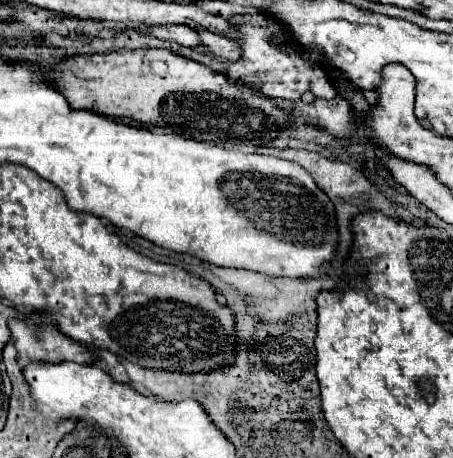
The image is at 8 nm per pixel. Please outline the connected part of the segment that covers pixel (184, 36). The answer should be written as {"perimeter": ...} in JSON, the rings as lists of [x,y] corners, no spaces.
{"perimeter":[[[154,26],[154,28],[144,28],[142,32],[150,34],[154,38],[172,40],[172,42],[178,42],[178,44],[190,46],[190,48],[196,48],[202,44],[198,38],[198,32],[188,26]]]}

